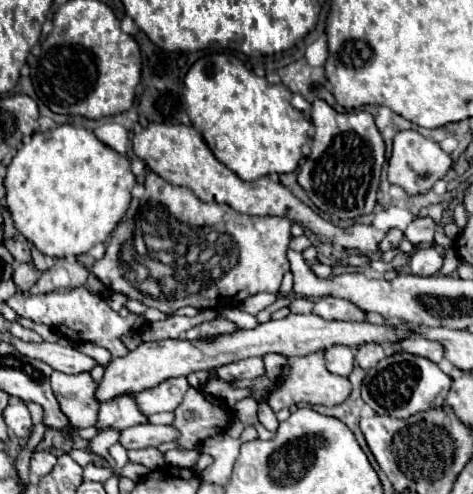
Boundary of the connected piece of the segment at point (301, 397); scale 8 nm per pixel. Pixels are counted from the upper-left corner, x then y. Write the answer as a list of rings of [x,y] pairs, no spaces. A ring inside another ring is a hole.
[[[314,352],[308,356],[292,356],[288,358],[290,362],[290,374],[288,378],[278,386],[278,392],[274,392],[268,400],[270,408],[274,412],[280,412],[282,408],[288,408],[292,404],[322,404],[322,406],[336,406],[342,404],[350,396],[350,380],[336,376],[326,370],[324,364],[324,352]]]

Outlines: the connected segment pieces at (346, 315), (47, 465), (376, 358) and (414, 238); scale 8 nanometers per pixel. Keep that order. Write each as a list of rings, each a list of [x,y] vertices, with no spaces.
[[[332,296],[318,298],[314,302],[312,314],[322,316],[324,320],[356,320],[356,322],[362,322],[364,320],[364,312],[360,308],[356,308],[348,300],[332,298]]]
[[[36,450],[32,454],[30,470],[32,470],[34,476],[40,478],[40,476],[46,476],[54,468],[54,464],[56,464],[56,456],[52,452],[40,452],[40,450]]]
[[[362,344],[362,346],[356,348],[354,358],[356,358],[356,364],[358,364],[360,368],[368,370],[368,368],[376,366],[376,364],[384,358],[384,350],[382,350],[382,346],[378,346],[378,344]]]
[[[422,216],[412,220],[412,224],[404,230],[404,236],[412,244],[418,244],[418,242],[432,242],[434,232],[436,232],[436,222],[430,216]]]

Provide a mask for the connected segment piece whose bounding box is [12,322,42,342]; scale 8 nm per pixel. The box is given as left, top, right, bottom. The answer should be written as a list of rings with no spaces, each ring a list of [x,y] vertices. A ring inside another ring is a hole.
[[[18,322],[12,324],[12,334],[14,334],[16,338],[20,338],[20,340],[26,340],[26,342],[38,342],[38,340],[42,340],[34,330],[22,328]]]

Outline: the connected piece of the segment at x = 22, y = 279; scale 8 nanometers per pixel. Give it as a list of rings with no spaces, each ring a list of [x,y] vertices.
[[[18,264],[14,268],[14,284],[18,290],[26,292],[30,286],[36,284],[36,280],[40,278],[40,272],[36,272],[36,268],[32,264]]]

